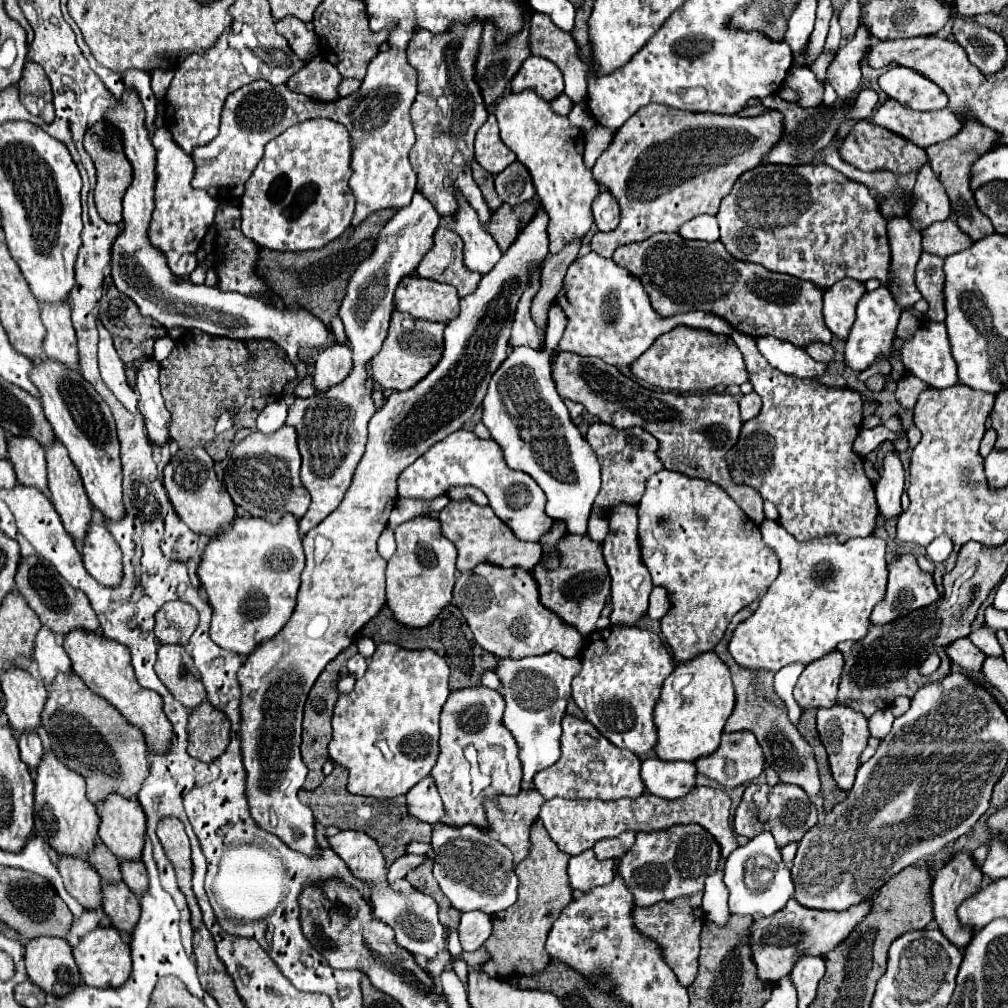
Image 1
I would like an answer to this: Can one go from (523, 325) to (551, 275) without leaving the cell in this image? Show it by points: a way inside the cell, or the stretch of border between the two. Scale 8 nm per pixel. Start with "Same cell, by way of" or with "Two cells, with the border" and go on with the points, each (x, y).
Two cells, with the border (541, 265), (540, 289), (533, 301), (531, 313), (538, 328), (544, 331)

